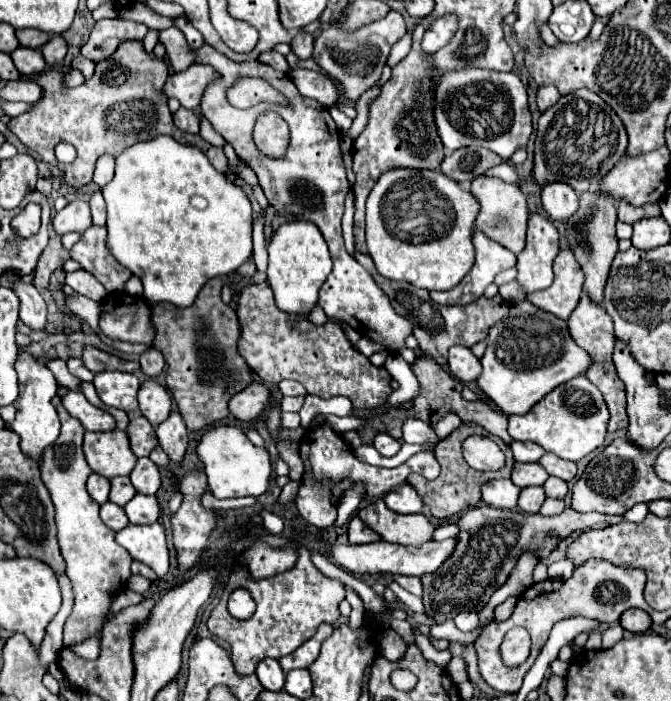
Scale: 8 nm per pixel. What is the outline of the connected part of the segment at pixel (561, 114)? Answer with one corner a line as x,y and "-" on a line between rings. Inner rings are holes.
577,90
577,92
571,92
569,96
561,96
553,108
541,114
537,138
535,138
533,174
541,186
549,182
565,182
577,194
581,194
585,190
595,188
611,172
611,168
625,156
625,148
627,148
627,130
621,118
615,114
615,110
591,90

